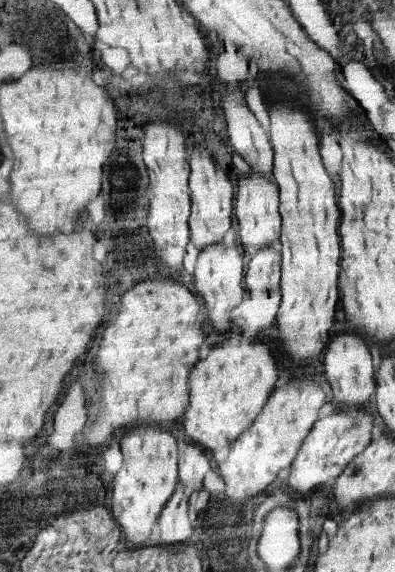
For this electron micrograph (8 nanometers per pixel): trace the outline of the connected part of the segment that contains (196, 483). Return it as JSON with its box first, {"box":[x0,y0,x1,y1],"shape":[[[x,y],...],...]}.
{"box":[179,441,211,496],"shape":[[[193,441],[185,445],[179,458],[180,483],[186,487],[191,496],[194,491],[203,489],[203,479],[211,471],[211,461],[203,448],[194,445]]]}

